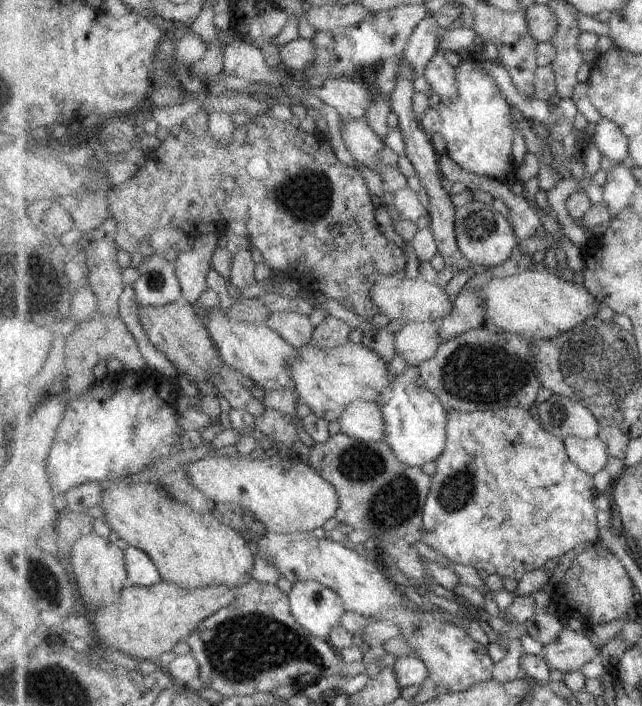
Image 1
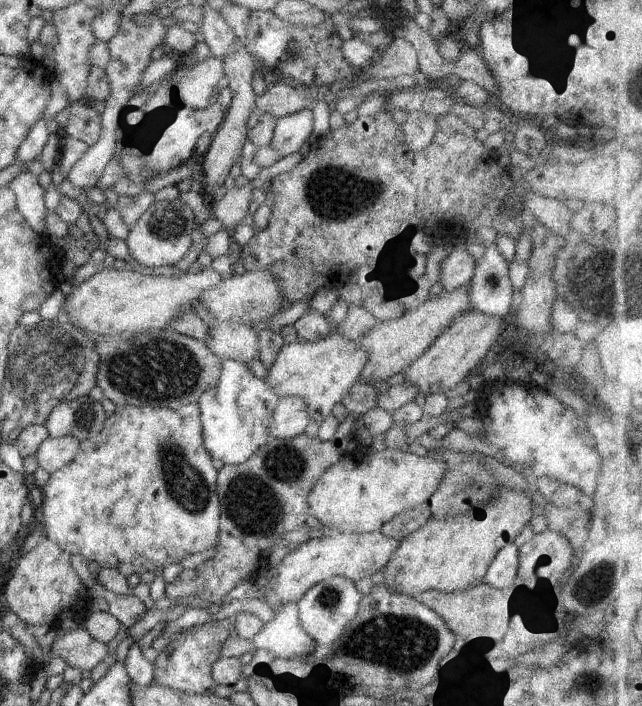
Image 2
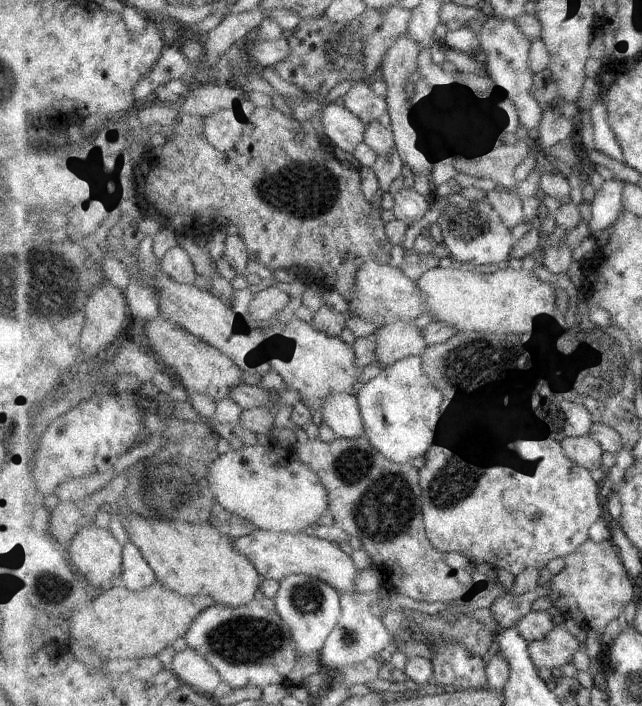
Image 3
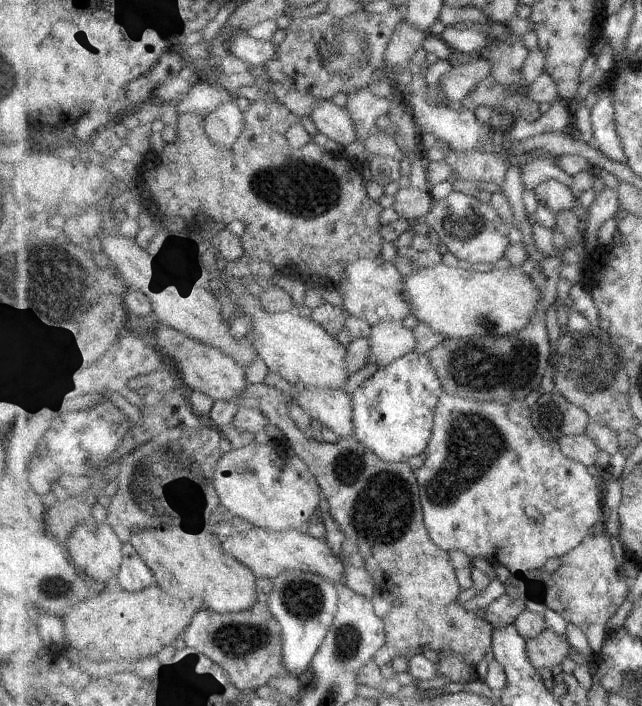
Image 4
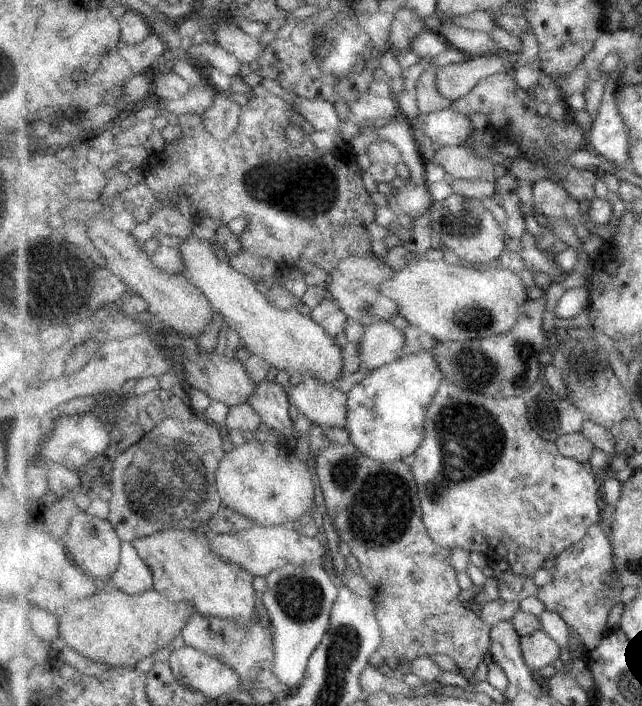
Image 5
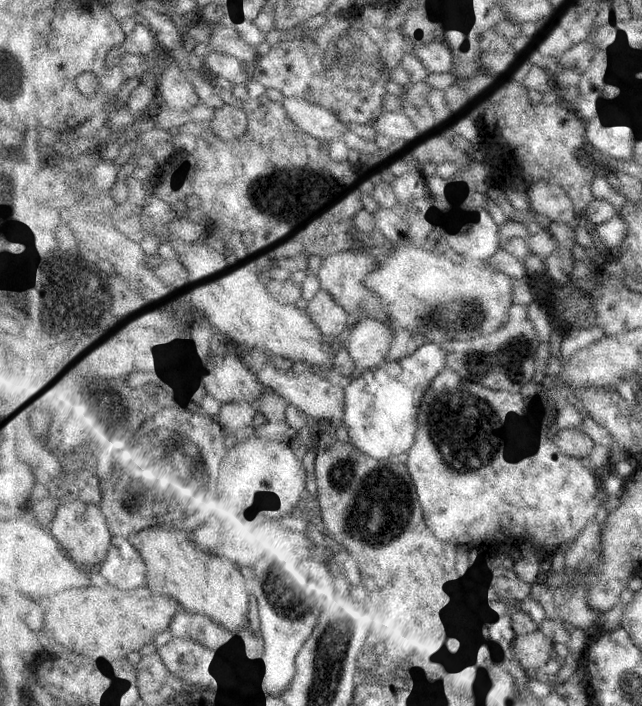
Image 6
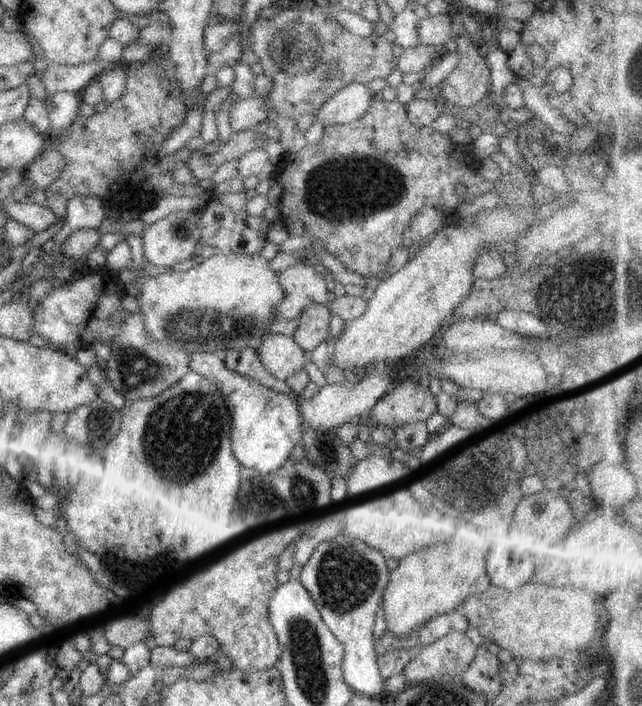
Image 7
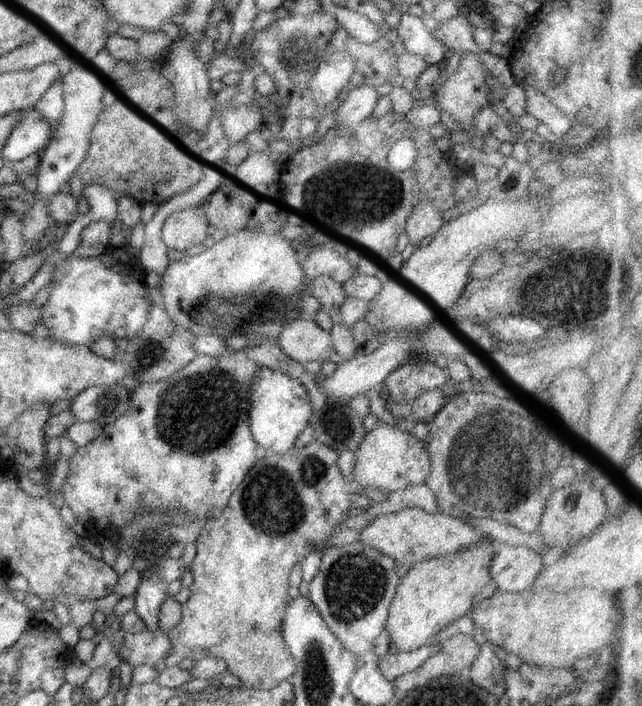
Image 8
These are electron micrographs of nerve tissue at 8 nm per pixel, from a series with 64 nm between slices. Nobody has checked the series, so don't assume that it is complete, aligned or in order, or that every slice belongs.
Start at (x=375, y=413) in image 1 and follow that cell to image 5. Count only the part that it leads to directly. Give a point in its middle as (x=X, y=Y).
(x=321, y=403)

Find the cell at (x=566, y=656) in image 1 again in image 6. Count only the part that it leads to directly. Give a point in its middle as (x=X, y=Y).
(x=533, y=651)

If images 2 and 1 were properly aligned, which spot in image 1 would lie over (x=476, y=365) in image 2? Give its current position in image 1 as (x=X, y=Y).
(x=165, y=365)

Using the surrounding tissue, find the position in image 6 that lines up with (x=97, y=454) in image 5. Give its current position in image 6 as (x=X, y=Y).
(x=90, y=442)

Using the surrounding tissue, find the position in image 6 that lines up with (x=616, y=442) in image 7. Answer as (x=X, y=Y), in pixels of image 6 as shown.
(x=3, y=446)

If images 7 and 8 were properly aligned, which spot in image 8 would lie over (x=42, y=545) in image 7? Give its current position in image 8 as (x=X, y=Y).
(x=28, y=521)

